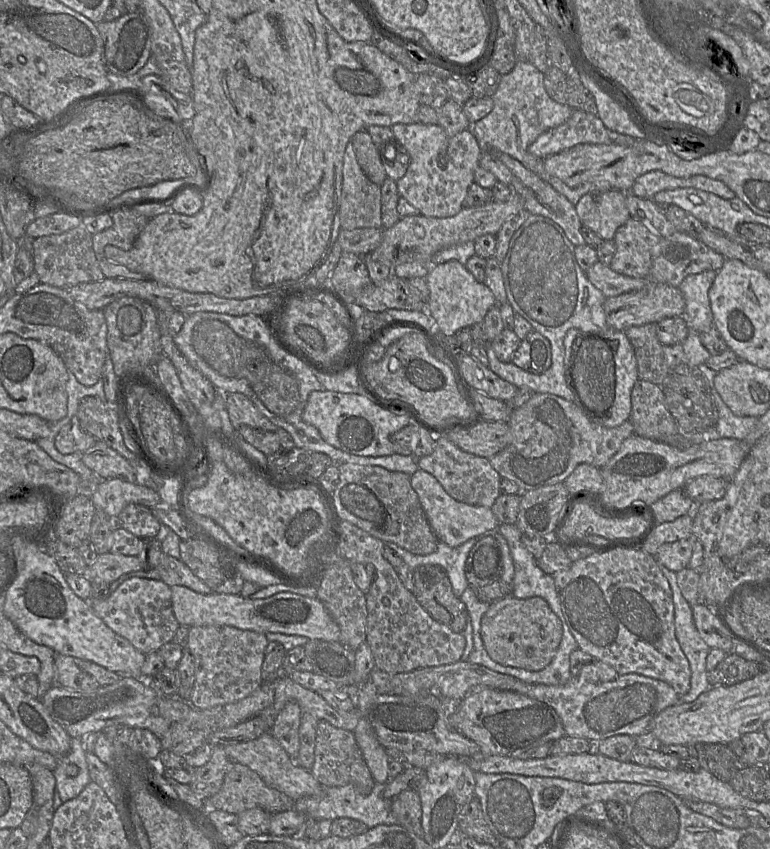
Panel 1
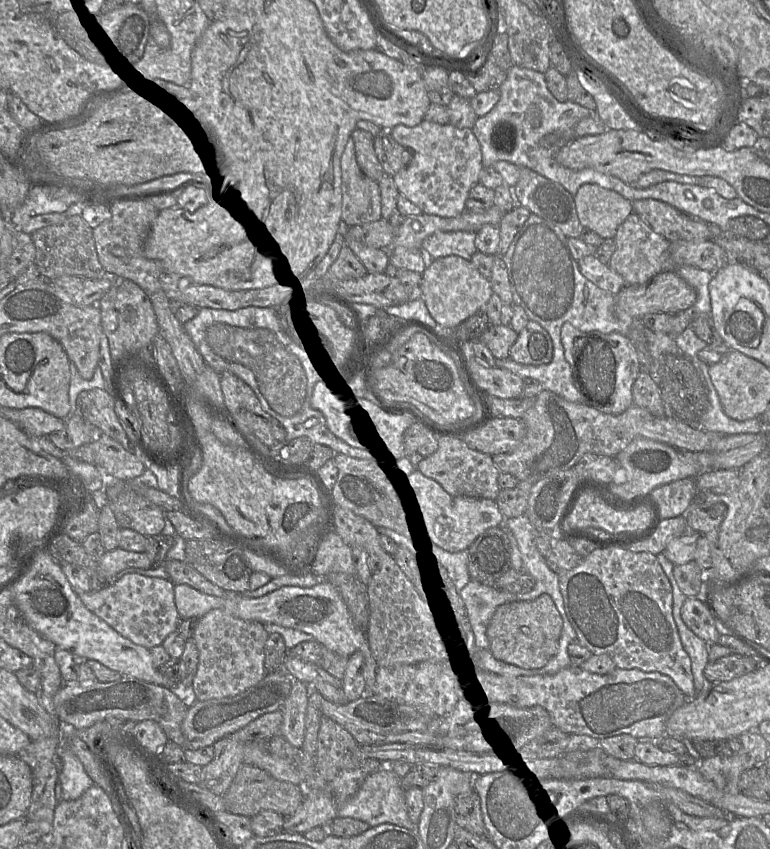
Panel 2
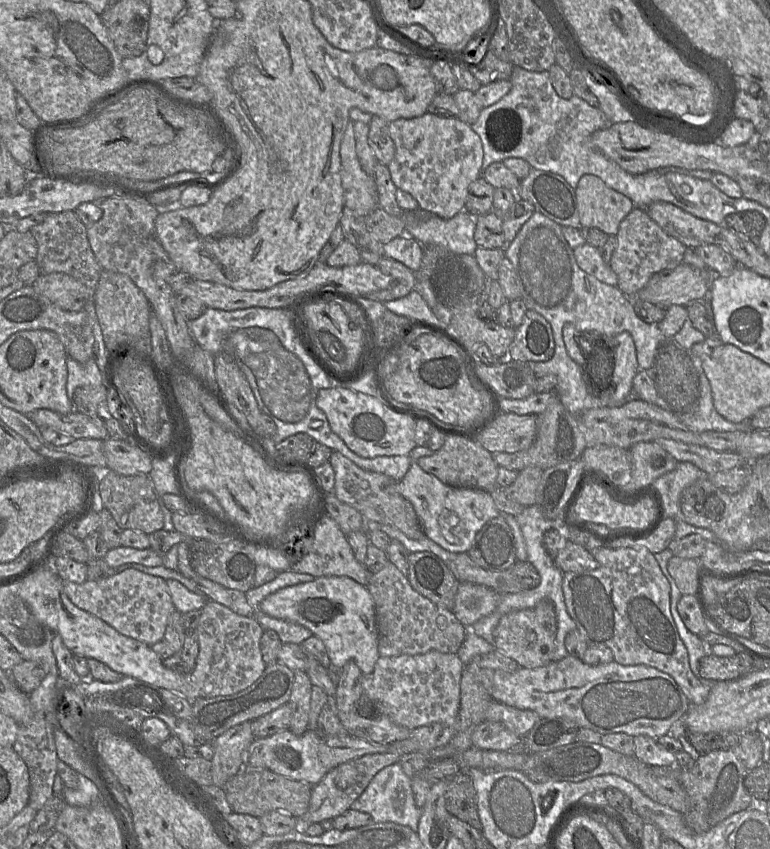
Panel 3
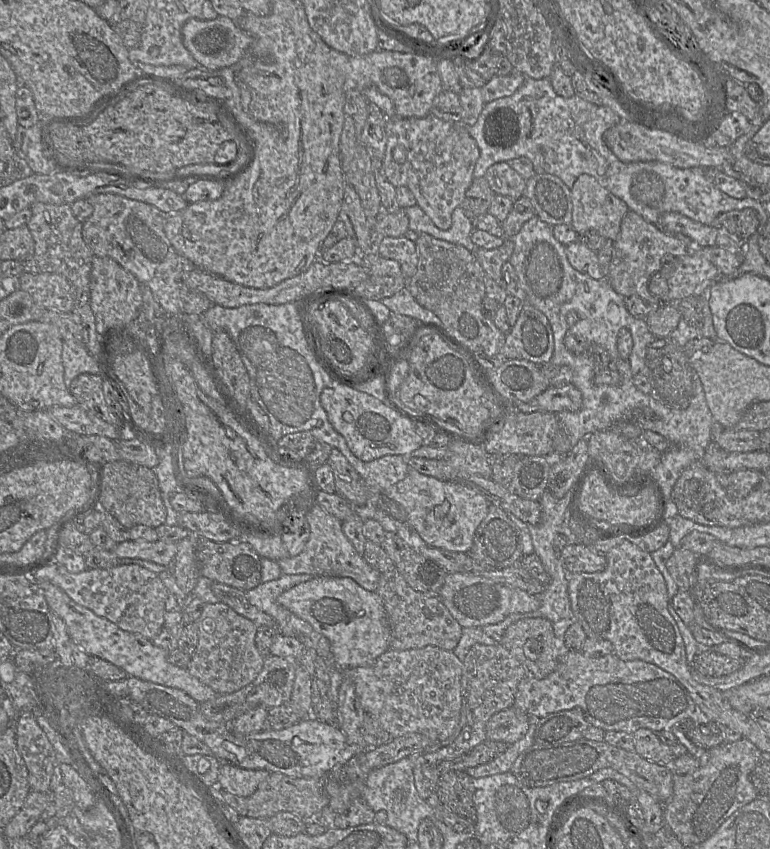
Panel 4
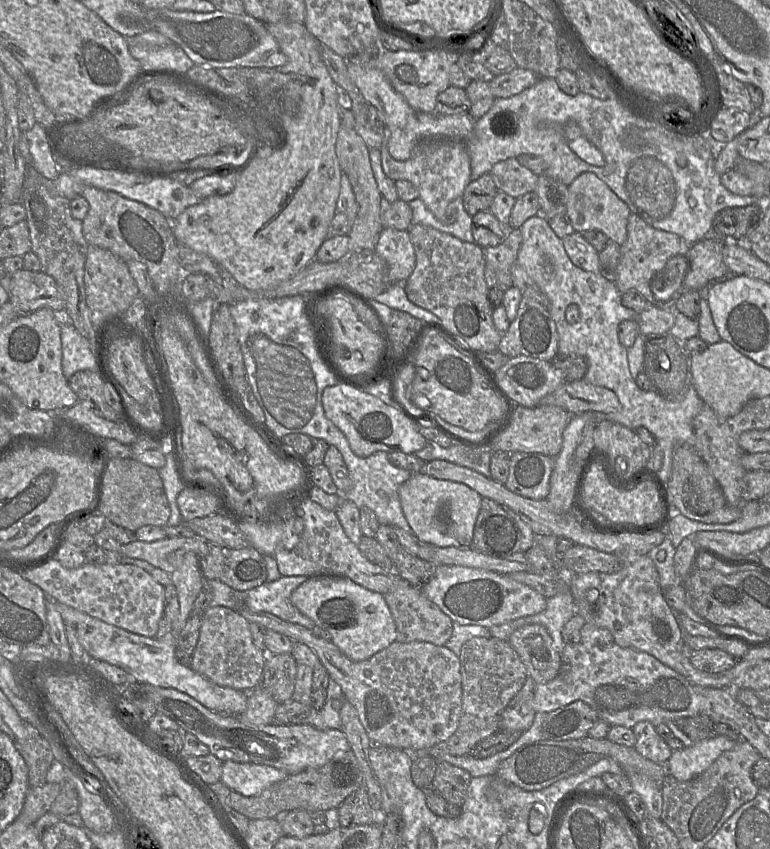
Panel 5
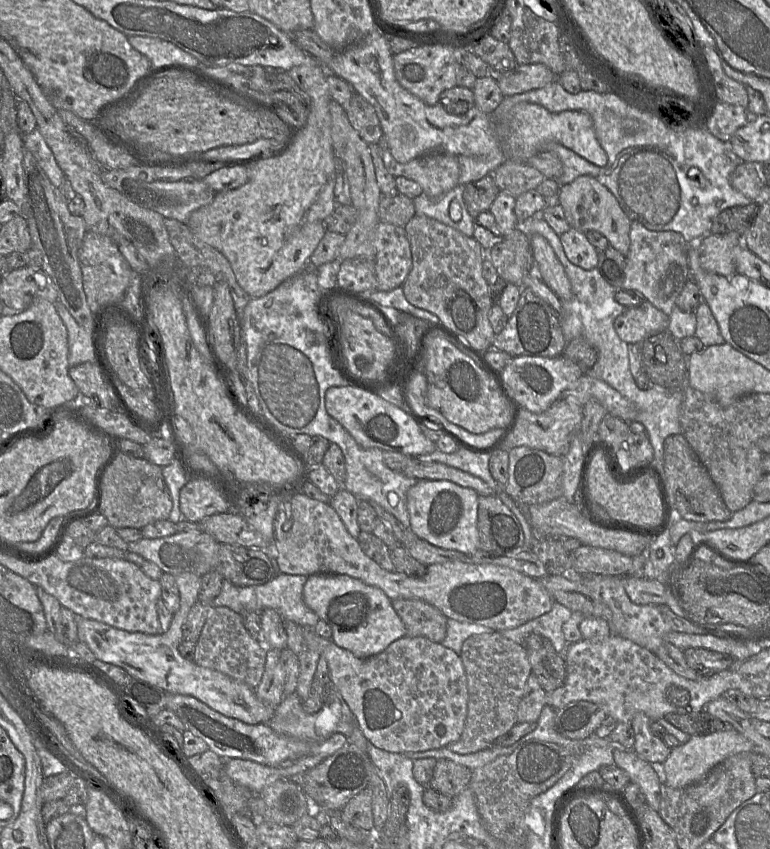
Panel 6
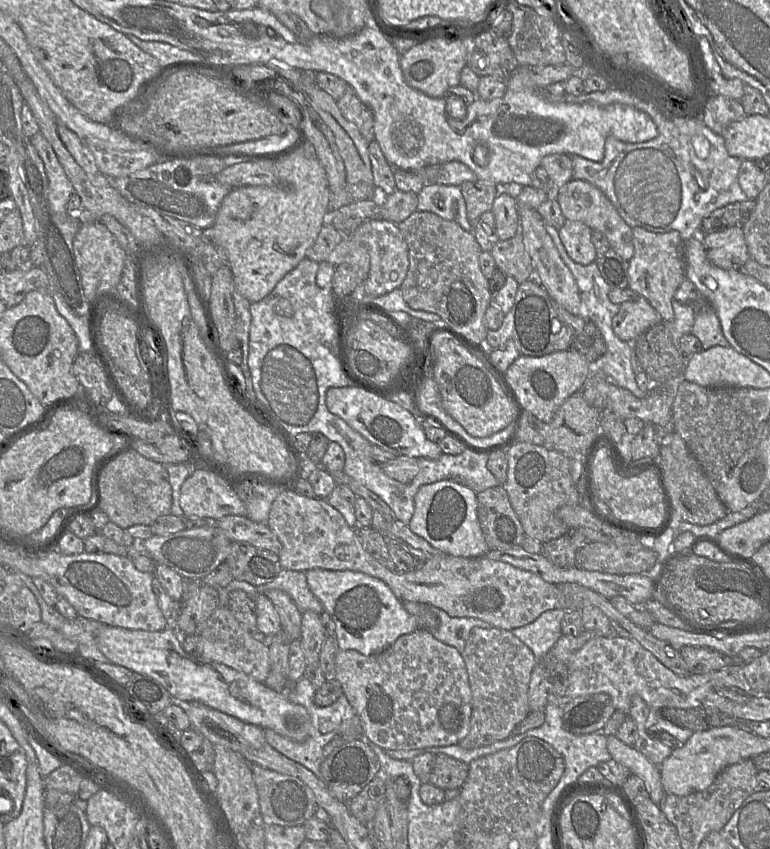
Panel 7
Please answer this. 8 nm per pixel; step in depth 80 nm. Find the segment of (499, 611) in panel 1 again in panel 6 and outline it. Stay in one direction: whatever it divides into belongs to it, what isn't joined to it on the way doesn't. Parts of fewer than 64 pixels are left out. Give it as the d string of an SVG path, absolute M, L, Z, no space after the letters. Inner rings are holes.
M530 634L523 642L531 665L543 689L553 691L563 685L566 663L563 654L555 651L551 641L539 634Z

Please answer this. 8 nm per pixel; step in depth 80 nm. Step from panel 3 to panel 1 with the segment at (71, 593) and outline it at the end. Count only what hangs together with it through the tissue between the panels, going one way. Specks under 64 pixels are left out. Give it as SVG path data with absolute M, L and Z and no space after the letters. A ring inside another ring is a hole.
M132 577L130 579L122 582L115 591L102 600L92 600L90 595L90 600L87 600L94 613L115 633L127 639L137 650L144 654L149 654L150 652L157 651L165 643L172 641L178 627L180 626L173 612L172 607L172 592L171 587L164 583L162 580L152 580L146 578Z

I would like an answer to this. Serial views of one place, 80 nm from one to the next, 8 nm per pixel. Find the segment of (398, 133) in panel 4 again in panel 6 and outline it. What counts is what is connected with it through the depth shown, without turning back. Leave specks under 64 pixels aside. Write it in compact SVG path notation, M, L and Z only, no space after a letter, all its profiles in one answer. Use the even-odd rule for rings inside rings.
M384 137L378 144L387 171L394 177L405 177L417 182L429 198L437 199L459 185L460 168L456 156L430 153L408 163L399 163L391 155Z

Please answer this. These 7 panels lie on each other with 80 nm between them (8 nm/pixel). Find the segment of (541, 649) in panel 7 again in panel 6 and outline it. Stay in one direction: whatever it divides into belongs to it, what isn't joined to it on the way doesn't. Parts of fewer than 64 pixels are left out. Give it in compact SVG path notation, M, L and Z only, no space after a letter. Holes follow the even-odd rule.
M554 602L552 609L535 619L532 619L521 626L499 631L501 634L523 646L523 642L530 634L539 634L549 639L559 654L563 654L568 643L566 642L562 626L568 621L572 614L572 611L566 608L564 605Z

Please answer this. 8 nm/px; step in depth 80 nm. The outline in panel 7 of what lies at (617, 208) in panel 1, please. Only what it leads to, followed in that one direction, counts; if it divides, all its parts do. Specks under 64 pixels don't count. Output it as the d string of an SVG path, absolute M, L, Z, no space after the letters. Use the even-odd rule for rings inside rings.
M571 179L556 191L556 200L566 220L582 222L590 229L601 232L607 238L610 247L621 258L626 261L632 258L634 254L632 228L622 219L600 189L585 180Z

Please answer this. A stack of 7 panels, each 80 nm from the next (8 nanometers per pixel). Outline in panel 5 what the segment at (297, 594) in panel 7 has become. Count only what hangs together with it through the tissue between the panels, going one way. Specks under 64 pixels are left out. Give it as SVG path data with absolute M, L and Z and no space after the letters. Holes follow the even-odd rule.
M281 576L280 579L273 582L264 582L262 585L255 587L251 590L244 591L244 605L253 612L268 612L280 619L301 625L308 630L312 631L316 623L301 613L290 601L292 592L308 579L307 576Z

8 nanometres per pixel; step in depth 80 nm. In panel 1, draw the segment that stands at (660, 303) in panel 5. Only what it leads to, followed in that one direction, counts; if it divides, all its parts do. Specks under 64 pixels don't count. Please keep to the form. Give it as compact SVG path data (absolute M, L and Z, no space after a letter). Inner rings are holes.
M630 217L615 233L616 251L609 266L622 275L633 278L649 278L655 248L661 239L650 227Z

